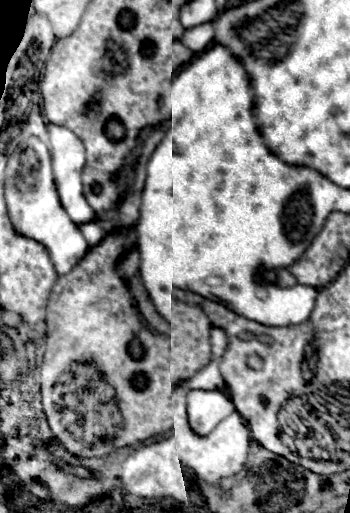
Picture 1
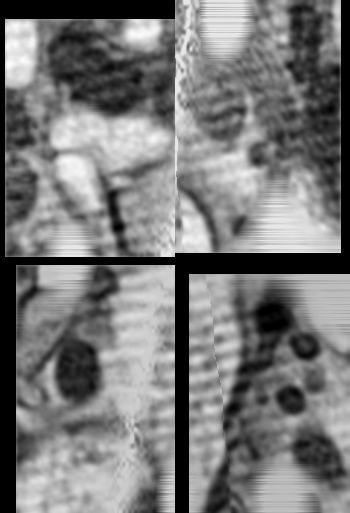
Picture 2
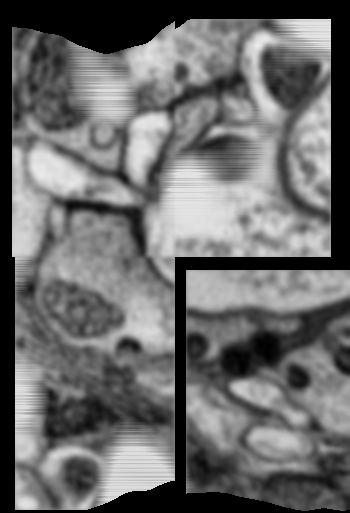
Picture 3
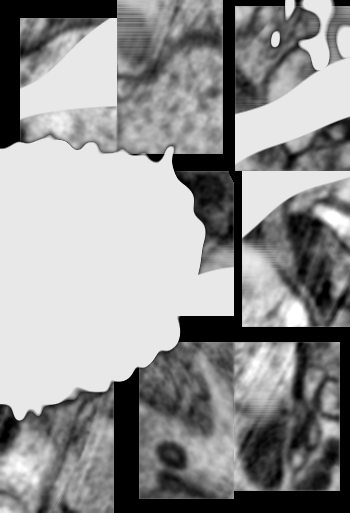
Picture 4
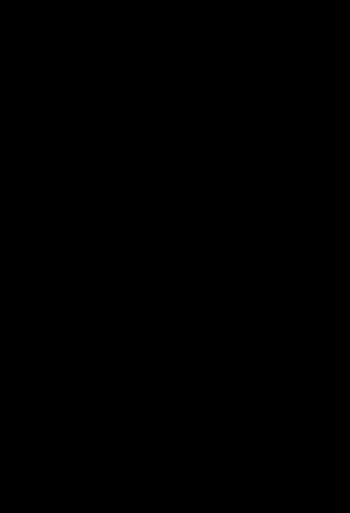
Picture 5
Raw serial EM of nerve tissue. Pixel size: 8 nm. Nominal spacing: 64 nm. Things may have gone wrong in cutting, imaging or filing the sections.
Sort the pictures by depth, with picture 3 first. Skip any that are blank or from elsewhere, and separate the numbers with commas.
3, 2, 4, 1

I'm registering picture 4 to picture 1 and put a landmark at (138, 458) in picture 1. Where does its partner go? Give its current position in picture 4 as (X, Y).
(45, 447)

